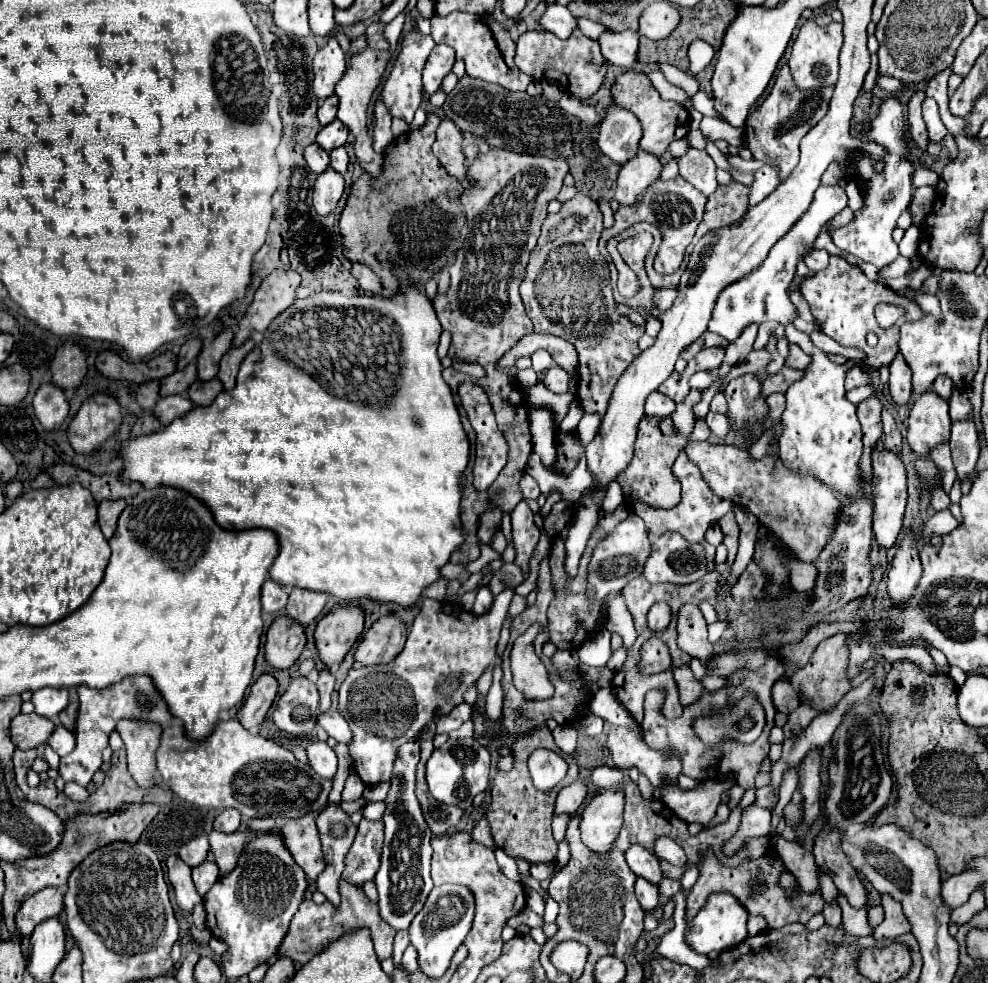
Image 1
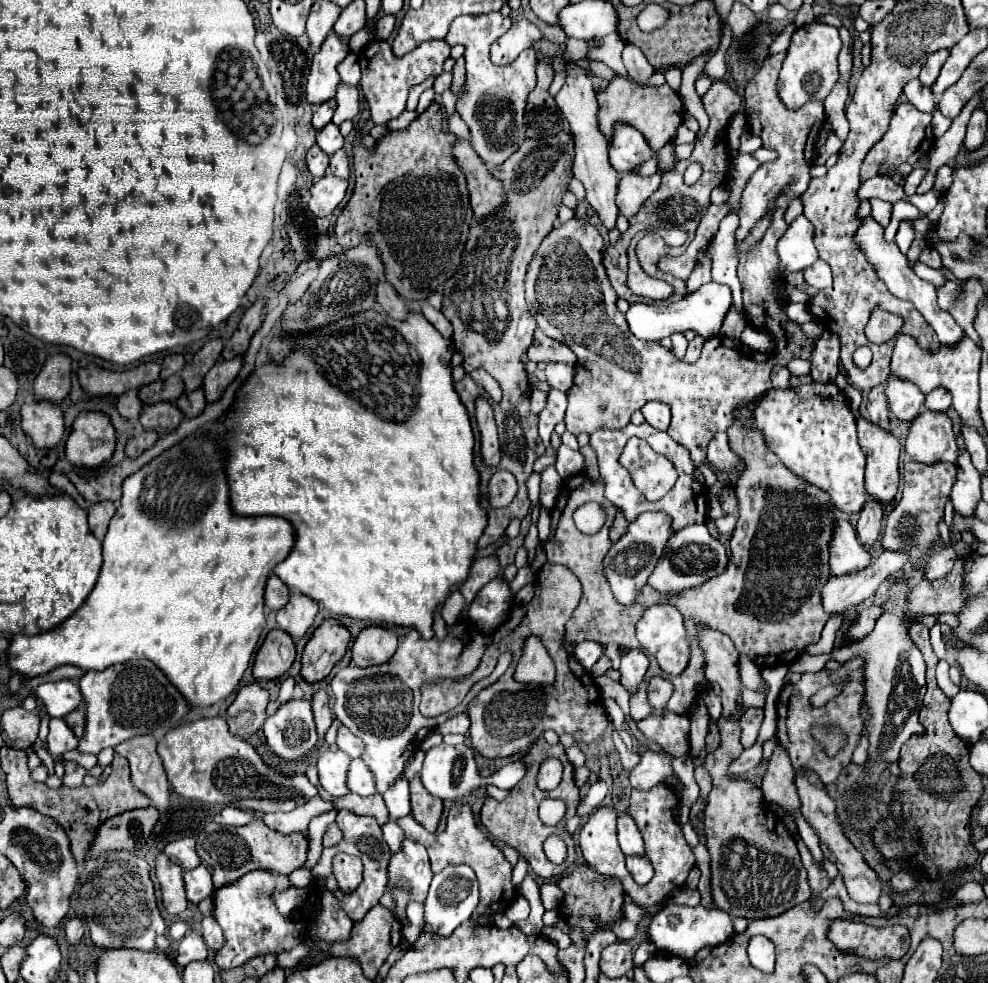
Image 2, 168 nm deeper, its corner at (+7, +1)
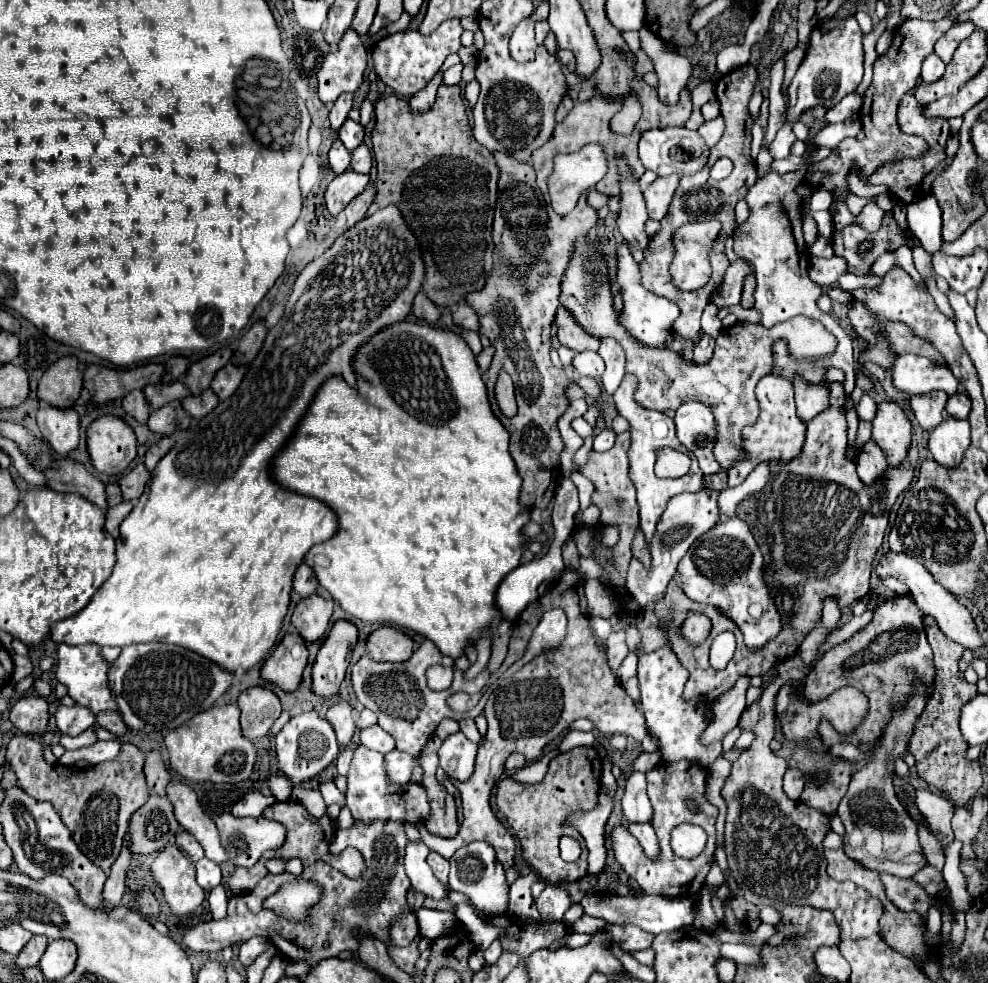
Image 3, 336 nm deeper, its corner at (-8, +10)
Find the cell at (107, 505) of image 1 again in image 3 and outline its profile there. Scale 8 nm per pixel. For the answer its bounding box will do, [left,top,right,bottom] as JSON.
[106,502,132,538]

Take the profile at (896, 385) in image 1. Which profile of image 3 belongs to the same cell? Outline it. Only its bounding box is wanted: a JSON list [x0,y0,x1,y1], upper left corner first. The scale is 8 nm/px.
[910,392,948,430]

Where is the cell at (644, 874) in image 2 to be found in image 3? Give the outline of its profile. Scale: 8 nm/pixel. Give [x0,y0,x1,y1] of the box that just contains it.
[628,824,660,858]

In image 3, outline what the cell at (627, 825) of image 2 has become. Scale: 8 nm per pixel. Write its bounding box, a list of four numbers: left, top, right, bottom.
[622,772,652,822]

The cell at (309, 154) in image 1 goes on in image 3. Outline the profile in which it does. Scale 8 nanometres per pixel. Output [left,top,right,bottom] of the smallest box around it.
[328,140,352,174]

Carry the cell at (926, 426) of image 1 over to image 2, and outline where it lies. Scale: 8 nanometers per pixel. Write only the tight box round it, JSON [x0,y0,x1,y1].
[905,409,957,463]

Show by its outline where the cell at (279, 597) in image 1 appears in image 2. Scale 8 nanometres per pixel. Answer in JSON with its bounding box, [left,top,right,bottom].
[265,575,289,611]

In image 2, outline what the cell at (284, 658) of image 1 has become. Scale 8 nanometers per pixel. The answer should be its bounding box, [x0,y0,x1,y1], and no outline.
[253,629,295,679]

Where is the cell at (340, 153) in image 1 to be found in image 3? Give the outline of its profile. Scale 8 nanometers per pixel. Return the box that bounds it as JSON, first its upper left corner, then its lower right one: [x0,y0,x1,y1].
[352,144,372,174]

